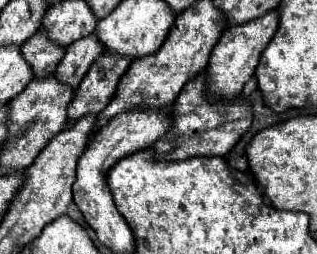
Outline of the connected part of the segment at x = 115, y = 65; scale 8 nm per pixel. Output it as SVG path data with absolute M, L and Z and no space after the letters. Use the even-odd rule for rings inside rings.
M118 54L98 56L98 60L92 64L92 68L88 70L88 74L84 76L84 80L74 92L74 100L70 102L70 108L68 108L66 128L70 128L76 120L88 114L102 112L108 106L130 62L132 62L130 58L122 58Z

